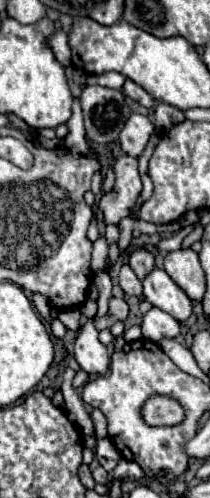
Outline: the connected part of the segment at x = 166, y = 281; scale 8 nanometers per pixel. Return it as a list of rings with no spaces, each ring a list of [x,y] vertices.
[[[155,268],[145,280],[143,280],[143,296],[153,306],[165,310],[175,320],[185,322],[193,314],[193,306],[189,296],[169,278],[165,270]]]

